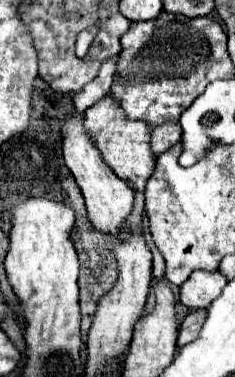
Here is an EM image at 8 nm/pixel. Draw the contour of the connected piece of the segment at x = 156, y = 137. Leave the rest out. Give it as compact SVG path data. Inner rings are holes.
M169 122L169 124L161 124L157 128L153 128L153 136L151 136L151 148L153 152L159 156L165 150L169 150L171 146L175 146L177 142L181 142L181 124L179 122Z

